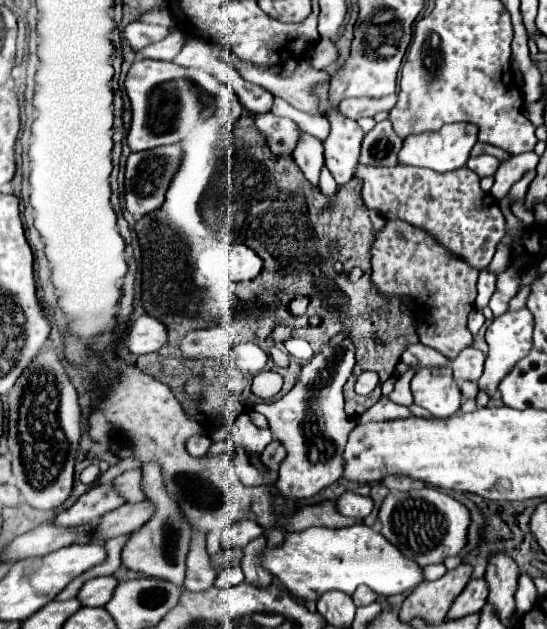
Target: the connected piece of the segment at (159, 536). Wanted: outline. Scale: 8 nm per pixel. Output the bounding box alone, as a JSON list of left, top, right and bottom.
[122,463,190,587]

